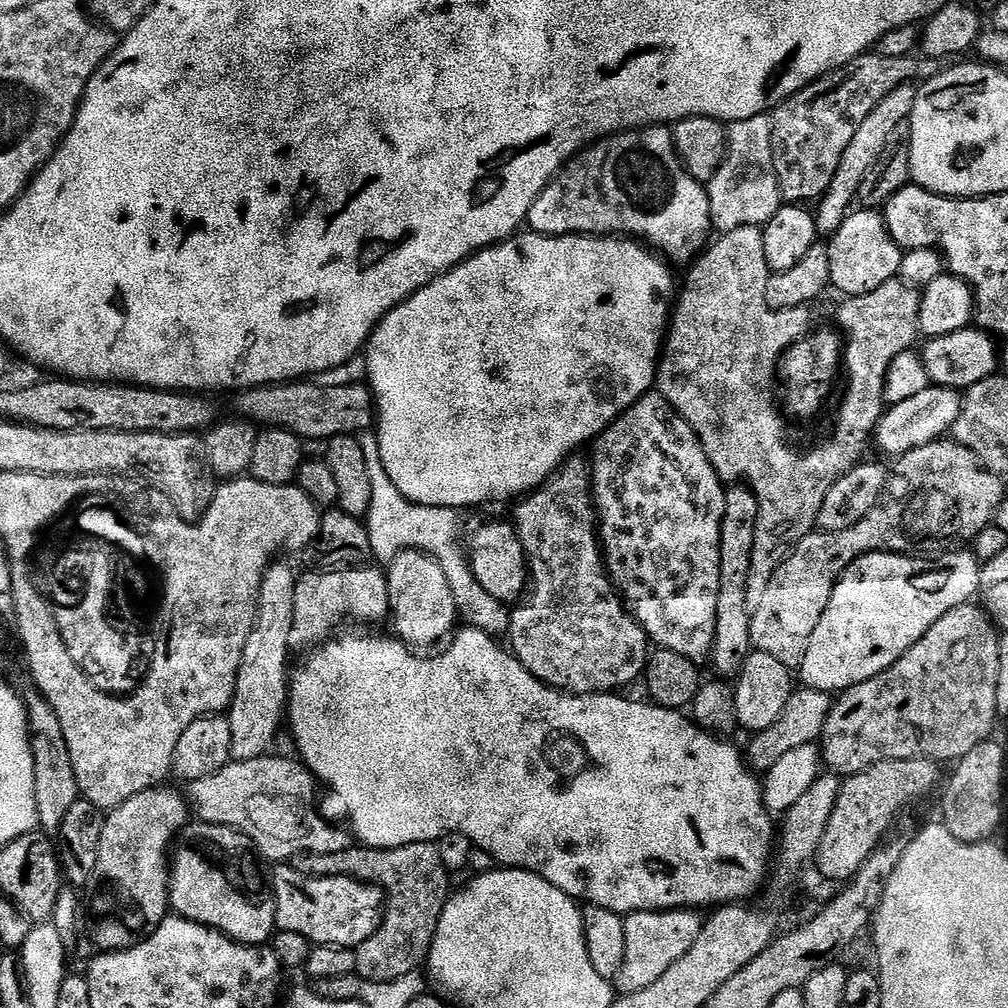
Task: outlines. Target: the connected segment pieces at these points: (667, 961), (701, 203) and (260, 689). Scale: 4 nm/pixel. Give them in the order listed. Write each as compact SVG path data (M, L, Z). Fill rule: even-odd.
M673 910L671 912L629 912L624 916L624 929L628 935L628 958L624 965L624 971L616 977L614 984L621 993L627 994L646 990L646 986L654 986L682 954L686 954L698 942L698 934L702 934L705 917L696 910Z
M649 126L606 136L577 152L544 187L542 194L538 194L526 224L531 231L544 236L627 234L649 245L657 244L652 245L657 249L680 252L699 242L704 223L707 225L711 218L712 203L707 187L694 179L681 164L671 131L664 126Z
M269 563L264 570L260 588L256 592L256 621L250 630L250 638L246 638L246 650L242 650L242 666L238 666L236 689L232 695L232 704L226 709L226 719L230 722L230 750L232 760L253 760L259 756L269 755L272 743L276 740L276 727L282 724L286 712L286 697L290 679L290 663L288 651L292 648L292 632L296 628L294 622L294 590L298 579L288 564Z

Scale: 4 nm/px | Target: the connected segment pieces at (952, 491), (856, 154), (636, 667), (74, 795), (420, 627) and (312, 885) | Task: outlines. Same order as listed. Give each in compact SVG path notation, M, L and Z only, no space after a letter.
M944 438L935 444L918 446L918 450L910 450L905 456L899 457L893 464L896 465L891 465L888 485L884 487L884 493L880 495L880 501L876 503L874 510L870 510L870 514L866 514L866 518L862 518L862 522L858 522L854 526L846 526L846 530L834 530L833 532L813 530L809 536L802 538L799 544L792 549L788 557L780 563L778 570L774 570L774 578L770 578L770 586L766 589L762 602L757 608L751 609L752 625L750 626L750 634L752 635L752 646L755 651L770 654L770 658L778 658L778 662L782 662L789 670L799 669L802 658L806 658L806 646L810 646L810 638L814 635L818 622L822 622L822 614L826 614L826 606L830 606L830 598L834 594L834 586L840 581L840 575L857 558L864 556L868 552L907 553L909 550L915 549L912 548L915 544L924 544L927 540L956 540L961 536L962 539L971 541L983 528L989 527L995 521L992 519L995 518L996 511L999 510L1000 503L1004 500L1004 484L1000 481L1003 479L997 473L989 472L987 468L981 466L969 448L964 448L961 444Z
M912 82L898 85L867 115L865 122L854 136L853 142L847 147L846 154L842 156L841 165L838 166L837 173L830 182L828 192L818 200L820 209L815 209L814 212L817 233L831 234L840 229L842 222L848 217L850 209L857 203L860 187L866 174L870 174L872 167L889 151L890 145L893 143L893 141L891 142L892 135L903 124L905 127L906 121L911 117L916 101L916 89L917 85Z
M580 454L569 456L549 480L527 493L517 504L520 505L516 508L514 527L524 547L530 587L519 597L517 608L513 607L510 612L507 635L512 636L511 651L534 678L568 694L612 694L639 681L650 659L650 641L642 625L626 607L606 567L592 499L589 461L585 457L583 460Z
M35 690L23 693L24 711L28 713L28 738L34 754L34 798L38 806L38 824L45 833L56 834L60 824L66 822L66 814L76 800L81 799L78 778L74 778L74 766L70 766L70 750L66 750L66 738L62 738L62 726L58 714Z
M419 550L399 552L391 557L389 564L392 565L386 568L388 606L391 615L396 615L395 631L413 645L436 644L440 639L443 641L457 627L456 616L458 620L456 599L450 590L446 570L442 570L435 556Z
M284 862L276 868L273 872L270 872L270 887L272 890L272 896L276 900L276 927L281 932L292 931L294 934L300 934L307 940L311 941L316 946L331 946L334 948L359 948L362 942L366 942L371 936L376 933L380 928L380 924L384 920L384 909L386 907L386 897L377 888L376 885L367 883L362 880L353 880L350 876L305 876L304 873L299 872L291 863Z

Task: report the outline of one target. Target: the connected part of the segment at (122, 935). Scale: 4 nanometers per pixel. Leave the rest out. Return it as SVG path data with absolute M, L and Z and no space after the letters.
M168 786L152 788L149 792L138 794L130 798L130 802L122 802L122 806L113 808L107 813L95 875L97 881L104 881L101 882L100 889L92 896L92 936L98 943L108 944L104 946L131 946L151 936L157 926L166 919L166 852L164 856L164 847L168 843L168 847L173 843L174 836L164 832L164 828L177 827L176 829L179 829L185 823L183 820L184 804L180 801L179 794L171 792Z

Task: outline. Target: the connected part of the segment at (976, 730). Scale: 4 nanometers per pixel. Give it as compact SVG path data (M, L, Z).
M969 602L950 610L950 614L938 618L938 622L934 622L934 626L930 626L930 630L926 630L926 634L918 643L910 646L910 650L906 650L906 654L902 654L902 658L898 658L898 662L894 662L894 666L890 666L888 671L878 674L858 686L848 688L835 697L822 733L822 760L827 767L828 764L832 767L829 769L835 775L841 778L857 776L860 772L866 771L870 766L883 760L931 760L933 762L949 760L949 762L955 762L966 754L970 754L970 750L974 750L974 746L978 746L983 740L987 740L993 735L992 727L995 726L996 720L998 721L996 711L998 706L998 658L1000 657L998 646L1001 633L993 624L992 617L988 615L987 611L980 606L975 608L974 605L975 603Z

